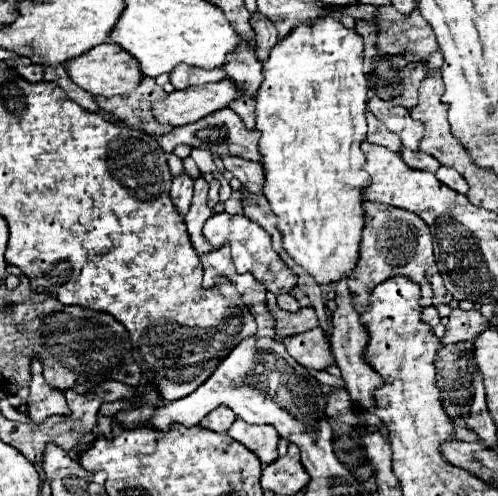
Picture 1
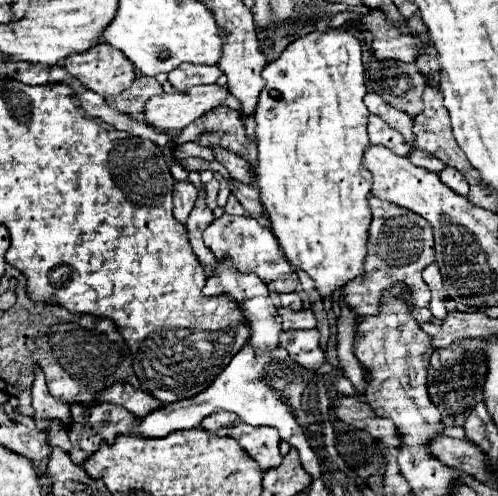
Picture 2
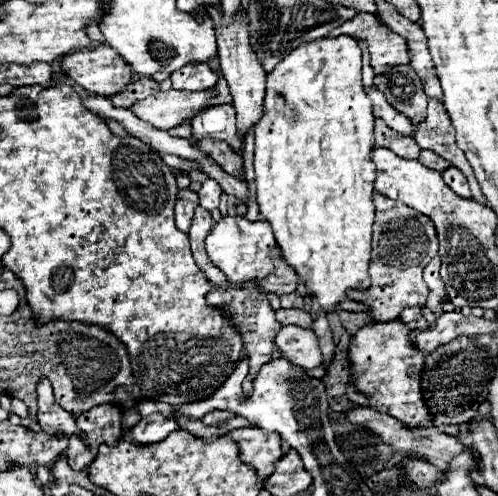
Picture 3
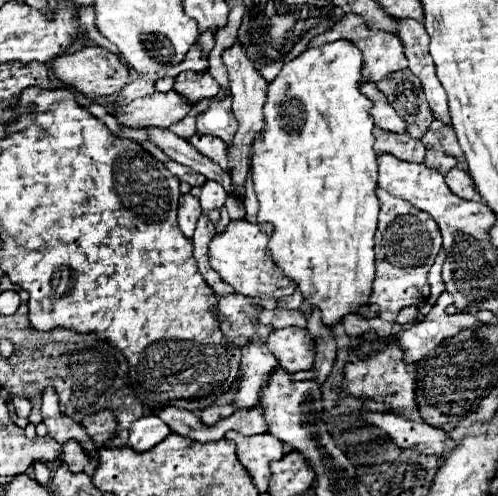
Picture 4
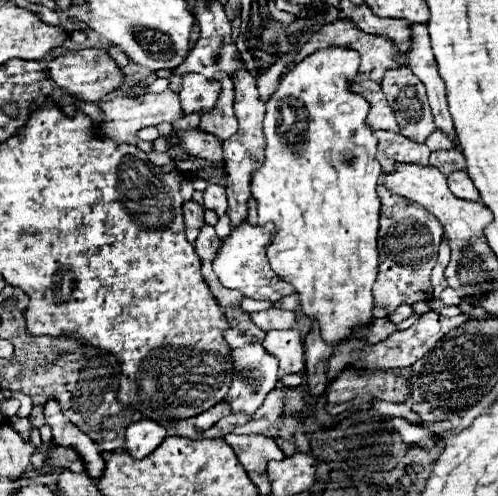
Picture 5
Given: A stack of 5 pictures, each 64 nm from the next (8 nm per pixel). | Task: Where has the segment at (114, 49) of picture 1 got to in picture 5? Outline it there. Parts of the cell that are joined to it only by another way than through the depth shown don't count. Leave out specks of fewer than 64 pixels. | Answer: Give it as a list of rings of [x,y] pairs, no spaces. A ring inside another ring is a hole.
[[[84,48],[78,52],[68,52],[64,56],[58,56],[58,58],[48,62],[46,70],[58,88],[62,88],[70,96],[76,96],[78,100],[84,100],[84,102],[100,102],[110,92],[118,90],[122,80],[124,80],[122,70],[108,56],[108,52],[106,50],[94,50],[94,48]]]

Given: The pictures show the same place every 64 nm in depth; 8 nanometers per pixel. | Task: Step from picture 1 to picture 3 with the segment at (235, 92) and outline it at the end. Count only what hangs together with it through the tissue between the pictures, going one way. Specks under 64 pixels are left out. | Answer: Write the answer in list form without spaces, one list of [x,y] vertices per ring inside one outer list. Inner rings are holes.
[[[168,90],[168,92],[156,92],[140,102],[136,102],[130,110],[144,122],[154,124],[160,130],[170,130],[178,126],[180,122],[194,118],[198,112],[202,112],[204,102],[214,96],[214,90],[204,92],[180,92],[180,90]]]

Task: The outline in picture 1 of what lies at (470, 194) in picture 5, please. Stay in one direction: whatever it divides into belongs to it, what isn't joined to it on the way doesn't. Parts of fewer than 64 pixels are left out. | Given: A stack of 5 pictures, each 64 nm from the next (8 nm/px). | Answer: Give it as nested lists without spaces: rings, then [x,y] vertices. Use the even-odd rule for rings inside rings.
[[[440,166],[438,172],[436,172],[436,176],[438,176],[438,180],[440,180],[442,184],[446,184],[448,188],[452,188],[452,190],[456,190],[456,192],[460,192],[460,194],[466,194],[466,192],[468,192],[466,180],[464,180],[456,170],[452,170],[452,168],[448,168],[448,166]]]

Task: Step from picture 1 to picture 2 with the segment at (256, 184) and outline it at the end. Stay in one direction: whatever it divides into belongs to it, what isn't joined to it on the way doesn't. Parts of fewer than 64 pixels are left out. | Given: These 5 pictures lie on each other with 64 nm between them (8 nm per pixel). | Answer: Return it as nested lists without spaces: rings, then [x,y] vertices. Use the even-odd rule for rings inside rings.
[[[212,148],[214,150],[214,156],[216,160],[230,172],[230,176],[234,180],[240,180],[244,184],[256,184],[256,178],[250,176],[248,172],[248,162],[244,162],[242,156],[236,156],[234,152],[228,152],[226,148]]]

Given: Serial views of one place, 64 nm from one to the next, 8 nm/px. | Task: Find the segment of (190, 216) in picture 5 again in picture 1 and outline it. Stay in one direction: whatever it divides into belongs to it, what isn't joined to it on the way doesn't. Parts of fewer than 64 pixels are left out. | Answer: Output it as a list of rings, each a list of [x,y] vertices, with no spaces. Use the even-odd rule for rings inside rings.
[[[188,174],[174,178],[170,196],[172,196],[172,202],[176,204],[176,210],[180,212],[180,216],[186,216],[186,212],[190,210],[192,192],[194,192],[194,180]]]

